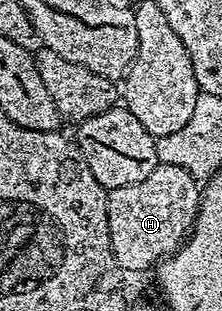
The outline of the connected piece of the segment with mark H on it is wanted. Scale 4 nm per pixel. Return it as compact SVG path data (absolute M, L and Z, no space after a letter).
M157 164L146 179L138 183L130 183L126 187L111 190L108 195L108 226L110 227L110 243L114 251L114 259L118 259L121 270L125 274L140 273L143 269L151 270L165 257L176 252L189 236L192 223L196 219L196 208L200 205L201 186L197 178L192 177L182 167Z

